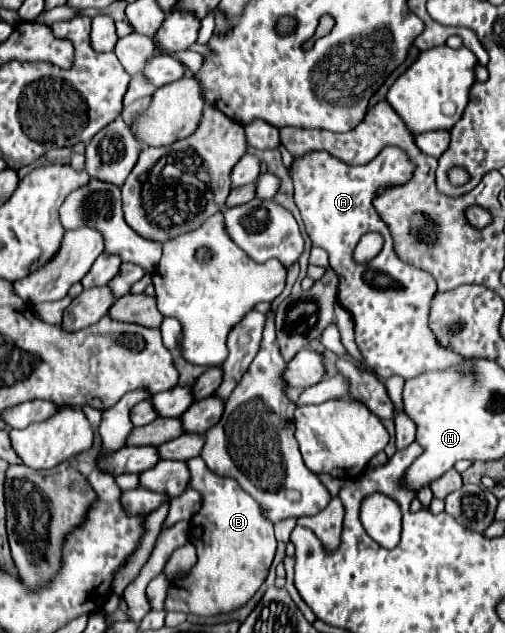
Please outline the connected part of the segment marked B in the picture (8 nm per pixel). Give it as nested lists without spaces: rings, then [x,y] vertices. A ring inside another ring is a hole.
[[[201,458],[187,460],[191,488],[201,494],[201,510],[191,518],[189,542],[197,548],[195,566],[177,580],[171,580],[165,600],[167,612],[195,616],[217,616],[245,606],[267,578],[275,556],[273,524],[263,518],[261,506],[233,478],[213,474]]]

